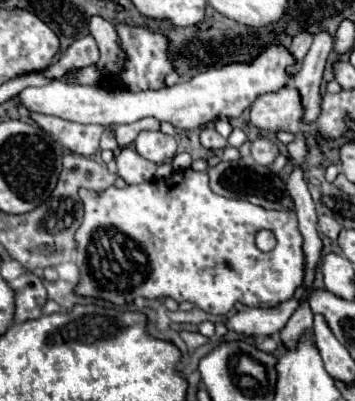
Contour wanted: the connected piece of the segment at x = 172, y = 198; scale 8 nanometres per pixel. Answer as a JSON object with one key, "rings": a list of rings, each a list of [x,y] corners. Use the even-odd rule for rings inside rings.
{"rings":[[[191,168],[175,172],[175,184],[171,180],[151,180],[129,188],[111,186],[101,194],[81,190],[81,198],[85,202],[85,218],[81,230],[77,230],[75,260],[81,272],[75,292],[81,296],[103,298],[115,306],[127,306],[135,296],[149,300],[171,296],[177,302],[189,300],[209,314],[225,316],[233,310],[235,302],[273,308],[293,298],[303,282],[303,236],[297,228],[295,212],[265,210],[245,200],[221,198],[209,188],[209,176],[205,172],[195,172]],[[263,228],[271,230],[277,238],[277,246],[271,252],[261,252],[255,246],[255,234]]]}

